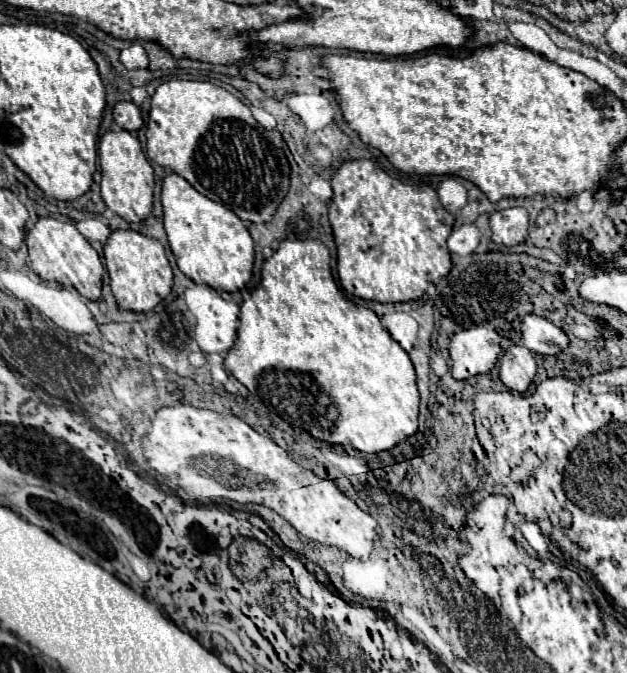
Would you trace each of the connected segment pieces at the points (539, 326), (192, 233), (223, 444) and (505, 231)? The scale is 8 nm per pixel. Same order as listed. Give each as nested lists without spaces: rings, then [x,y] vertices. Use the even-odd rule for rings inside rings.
[[[535,314],[523,318],[521,334],[523,344],[535,354],[559,354],[569,344],[569,338],[561,328]]]
[[[173,172],[163,178],[161,202],[167,240],[179,270],[193,282],[207,284],[215,290],[241,290],[251,278],[255,256],[253,240],[245,224],[231,210],[199,194],[185,178]]]
[[[189,404],[161,408],[157,410],[151,432],[143,438],[143,448],[149,466],[181,486],[191,500],[229,498],[241,504],[261,504],[281,514],[305,538],[317,540],[325,546],[337,546],[357,560],[367,560],[373,550],[373,544],[377,540],[377,520],[369,512],[361,510],[351,498],[347,498],[331,478],[319,478],[311,470],[301,468],[269,436],[255,432],[247,422],[239,420],[233,414],[217,414],[213,410],[193,408]]]
[[[507,208],[501,212],[489,214],[489,226],[493,232],[493,242],[503,246],[515,246],[527,238],[527,210],[525,208]]]

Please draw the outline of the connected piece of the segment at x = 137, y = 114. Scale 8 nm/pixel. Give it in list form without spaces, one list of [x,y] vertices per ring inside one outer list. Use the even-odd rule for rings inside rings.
[[[117,102],[113,106],[113,120],[123,130],[139,130],[143,126],[141,110],[133,102]]]

